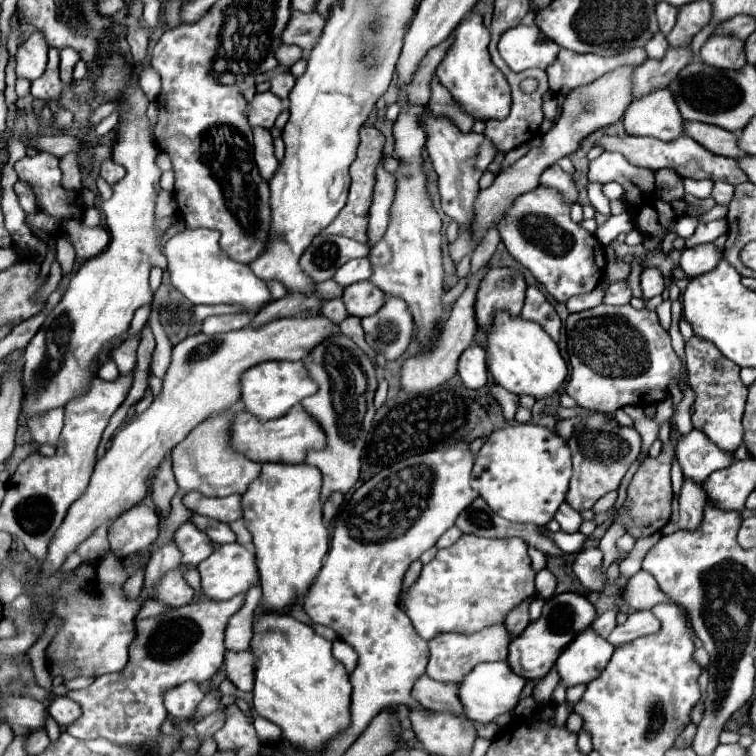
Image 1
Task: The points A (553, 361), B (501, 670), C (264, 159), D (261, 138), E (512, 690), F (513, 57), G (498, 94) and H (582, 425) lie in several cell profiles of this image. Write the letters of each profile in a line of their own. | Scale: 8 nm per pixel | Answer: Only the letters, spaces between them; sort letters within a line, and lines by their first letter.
A
B E
C D
F
G
H

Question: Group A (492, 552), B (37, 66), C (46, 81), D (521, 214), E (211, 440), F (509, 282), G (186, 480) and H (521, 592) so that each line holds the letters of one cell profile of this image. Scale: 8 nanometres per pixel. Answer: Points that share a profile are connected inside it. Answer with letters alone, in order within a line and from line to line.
A H
B
C
D
E G
F

